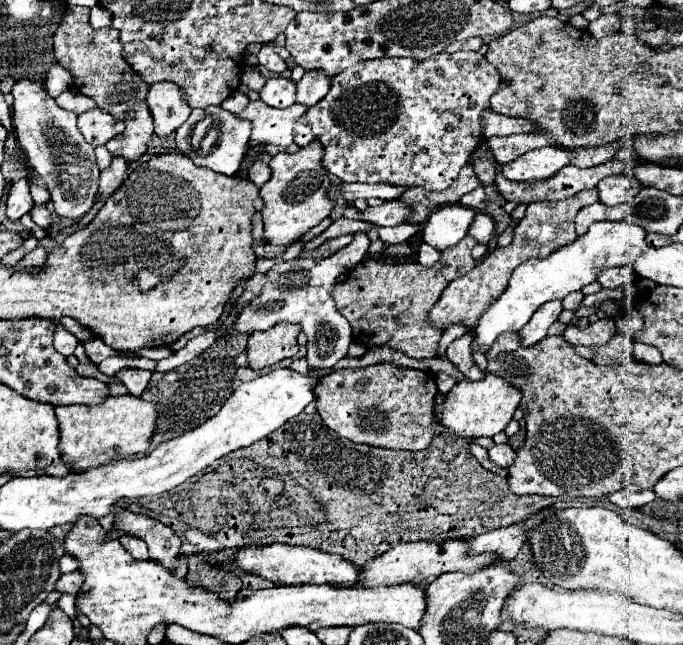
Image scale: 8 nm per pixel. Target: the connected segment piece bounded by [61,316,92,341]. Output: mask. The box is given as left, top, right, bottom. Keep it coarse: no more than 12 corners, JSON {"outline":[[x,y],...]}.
{"outline":[[63,317],[61,323],[79,341],[92,335],[88,328],[71,317]]}

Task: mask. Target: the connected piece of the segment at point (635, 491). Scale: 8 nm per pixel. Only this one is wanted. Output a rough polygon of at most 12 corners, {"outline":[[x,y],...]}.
{"outline":[[638,485],[624,487],[608,501],[624,507],[638,509],[654,501],[652,489]]}

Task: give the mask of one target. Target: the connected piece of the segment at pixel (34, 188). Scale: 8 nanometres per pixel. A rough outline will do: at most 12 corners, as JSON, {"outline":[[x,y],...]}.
{"outline":[[28,178],[30,192],[35,205],[46,205],[50,194]]}

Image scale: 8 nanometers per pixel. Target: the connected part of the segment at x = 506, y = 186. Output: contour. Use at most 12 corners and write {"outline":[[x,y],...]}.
{"outline":[[636,161],[566,165],[538,183],[514,183],[496,172],[506,201],[558,201],[594,189],[604,177],[628,173]]}

